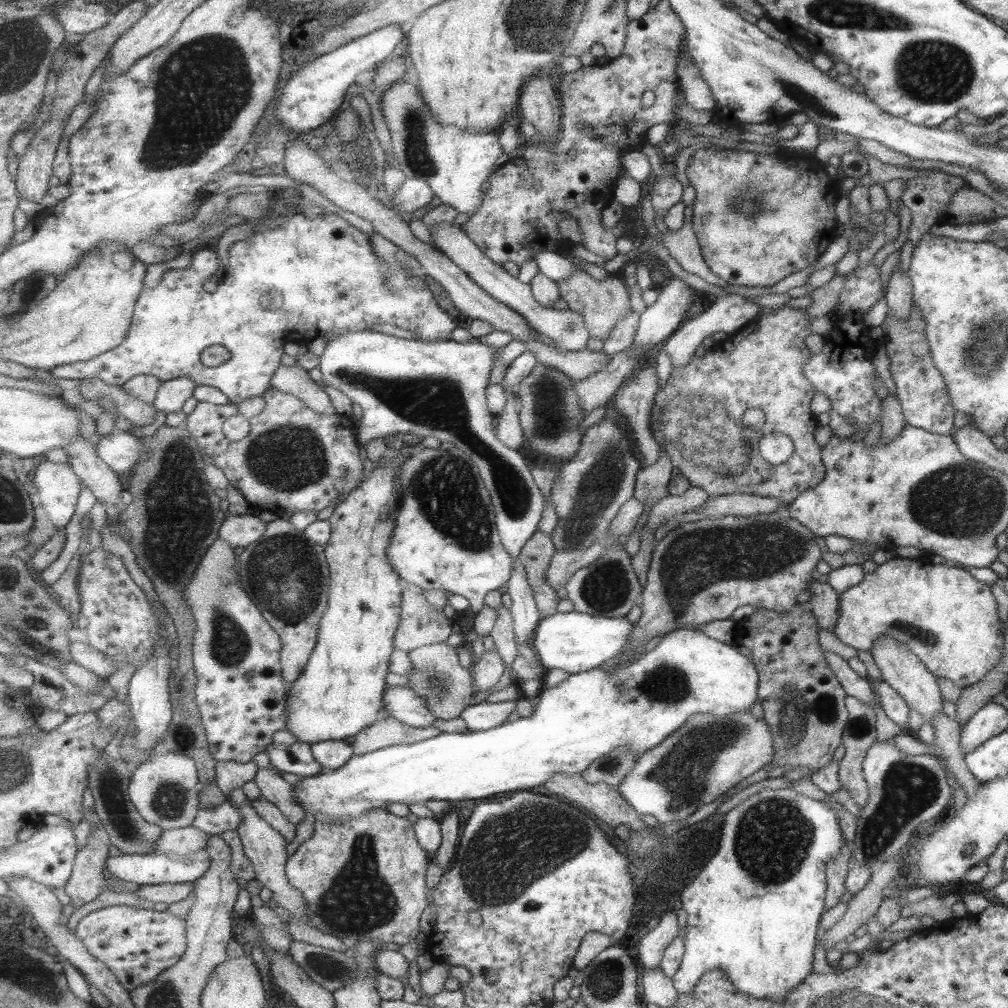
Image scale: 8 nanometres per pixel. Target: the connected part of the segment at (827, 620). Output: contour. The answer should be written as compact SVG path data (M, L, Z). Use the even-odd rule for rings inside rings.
M814 579L808 586L811 611L816 615L818 624L833 632L833 626L839 613L839 592L827 582Z

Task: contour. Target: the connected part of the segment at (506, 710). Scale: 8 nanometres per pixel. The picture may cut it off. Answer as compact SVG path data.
M519 701L486 702L470 705L463 719L470 731L485 731L502 725L502 722L510 718L510 714L517 711Z

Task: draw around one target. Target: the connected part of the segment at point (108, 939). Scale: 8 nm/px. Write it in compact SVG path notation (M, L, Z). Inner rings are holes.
M110 906L84 917L77 926L78 937L96 959L106 963L128 990L156 981L166 970L173 969L189 950L187 918L170 912L146 910L132 906Z

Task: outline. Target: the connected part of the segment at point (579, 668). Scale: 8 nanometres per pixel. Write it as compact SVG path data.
M578 610L567 613L557 612L551 617L544 618L540 623L538 633L534 637L534 646L541 661L549 669L560 668L571 675L580 674L619 655L632 638L634 625L624 616L608 618Z

